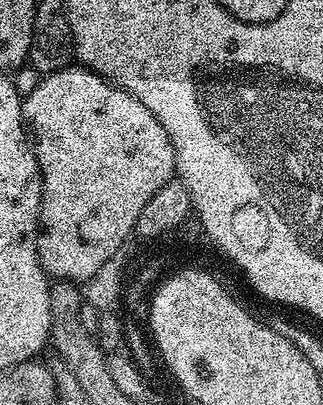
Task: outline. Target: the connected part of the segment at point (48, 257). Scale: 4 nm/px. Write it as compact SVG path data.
M67 65L52 74L45 74L39 80L37 87L32 93L22 99L22 114L30 132L31 142L34 144L36 152L36 163L40 167L40 217L38 220L38 230L36 232L36 252L38 261L42 265L45 275L56 281L67 281L77 285L83 284L85 280L93 277L106 261L116 252L125 246L124 242L135 232L138 213L142 213L142 208L162 185L166 185L175 172L176 158L174 149L170 145L170 137L162 125L158 125L158 117L138 101L138 97L130 97L121 87L114 87L107 79L94 74L83 65Z

